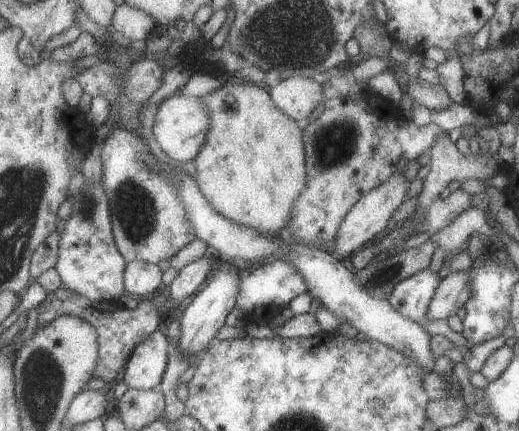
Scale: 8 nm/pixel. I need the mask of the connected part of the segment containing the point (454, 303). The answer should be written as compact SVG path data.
M468 271L451 272L440 282L438 291L431 299L427 320L446 322L450 316L460 311L460 307L465 307L471 295L471 277Z

